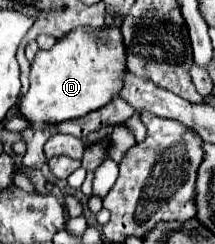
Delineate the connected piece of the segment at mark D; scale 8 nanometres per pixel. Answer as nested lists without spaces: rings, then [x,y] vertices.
[[[119,24],[111,28],[103,28],[99,32],[85,32],[85,30],[71,32],[71,36],[59,40],[51,50],[39,50],[35,54],[35,60],[31,62],[31,86],[21,98],[19,114],[31,126],[45,126],[45,124],[61,124],[65,120],[73,120],[103,108],[119,94],[119,88],[123,86],[123,78],[127,74],[123,56],[125,56],[125,48],[123,48]]]

